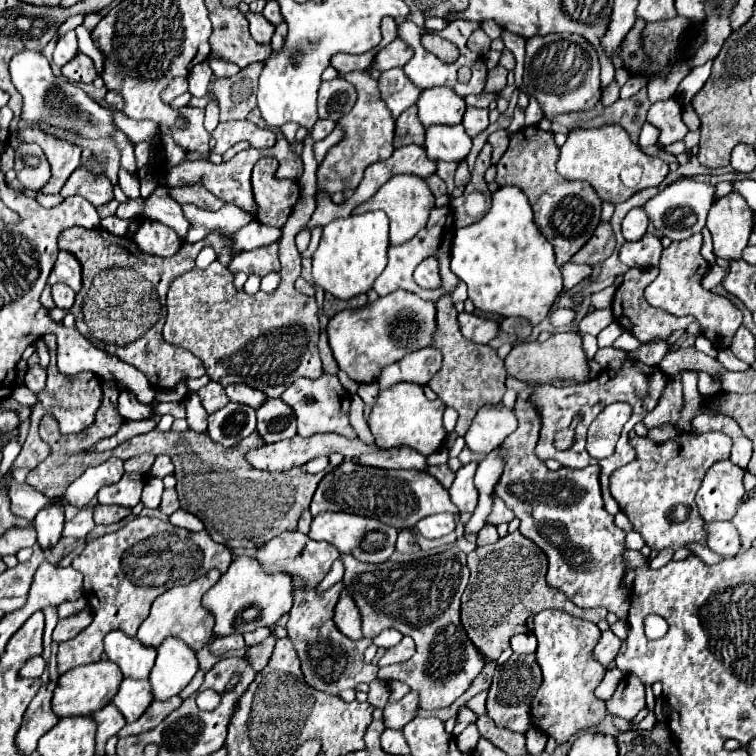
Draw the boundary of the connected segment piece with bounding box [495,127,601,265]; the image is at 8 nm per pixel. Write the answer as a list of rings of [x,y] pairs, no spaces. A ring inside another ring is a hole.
[[[525,127],[521,131],[509,135],[509,149],[503,153],[503,157],[497,163],[497,179],[495,181],[499,185],[515,185],[527,195],[527,199],[533,207],[535,225],[547,237],[547,241],[553,245],[557,265],[563,265],[569,261],[569,257],[573,257],[575,251],[579,251],[589,241],[591,233],[601,223],[601,199],[597,193],[593,193],[593,187],[587,181],[585,183],[571,183],[571,181],[563,179],[555,169],[557,157],[559,157],[559,147],[555,145],[551,131],[543,131],[539,127]]]

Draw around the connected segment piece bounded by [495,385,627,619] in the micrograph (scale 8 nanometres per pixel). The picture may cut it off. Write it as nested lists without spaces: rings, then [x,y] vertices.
[[[529,385],[525,391],[517,395],[515,403],[515,415],[517,415],[517,429],[503,441],[499,447],[505,455],[505,469],[495,485],[495,495],[505,501],[505,505],[515,513],[515,517],[521,521],[519,531],[521,535],[529,537],[535,545],[543,549],[543,553],[549,559],[549,571],[547,571],[547,583],[565,593],[577,607],[607,607],[611,613],[615,613],[619,619],[627,617],[627,589],[621,587],[623,581],[623,563],[621,553],[625,549],[625,531],[621,531],[613,523],[613,515],[609,515],[603,509],[601,499],[601,487],[599,487],[599,465],[589,465],[587,469],[567,469],[561,467],[559,471],[549,471],[545,463],[535,457],[533,449],[539,439],[539,415],[535,415],[535,409],[527,405],[527,395],[531,393]]]

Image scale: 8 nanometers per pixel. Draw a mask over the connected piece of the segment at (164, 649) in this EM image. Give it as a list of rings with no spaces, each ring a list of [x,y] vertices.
[[[167,637],[157,647],[157,661],[149,675],[151,693],[157,701],[167,701],[179,695],[199,671],[197,655],[177,637]]]

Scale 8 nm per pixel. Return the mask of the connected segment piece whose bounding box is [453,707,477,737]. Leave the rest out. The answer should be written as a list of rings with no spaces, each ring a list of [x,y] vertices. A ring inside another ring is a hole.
[[[461,707],[459,709],[459,715],[457,715],[455,727],[453,729],[453,736],[458,736],[469,724],[475,723],[477,717],[473,711],[469,711],[467,707]]]

